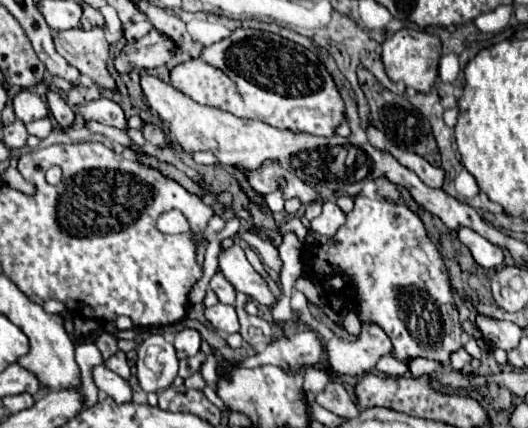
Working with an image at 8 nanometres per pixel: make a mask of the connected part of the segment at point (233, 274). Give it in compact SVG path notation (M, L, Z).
M232 245L230 249L220 253L220 269L226 275L226 279L236 287L236 291L246 293L262 307L272 309L278 303L266 279L258 271L254 271L254 267L248 263L240 245Z

